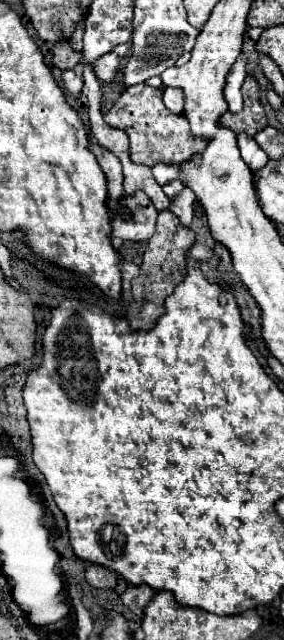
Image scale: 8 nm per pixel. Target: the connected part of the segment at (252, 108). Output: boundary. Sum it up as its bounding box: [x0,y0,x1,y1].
[220,74,268,138]

